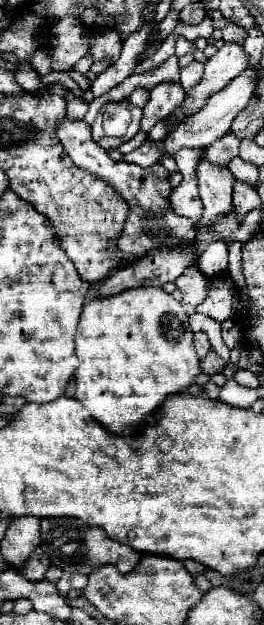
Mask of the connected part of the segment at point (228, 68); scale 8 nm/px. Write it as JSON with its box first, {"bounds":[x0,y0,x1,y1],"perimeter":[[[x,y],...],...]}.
{"bounds":[169,43,247,127],"perimeter":[[[225,43],[209,61],[205,63],[205,75],[197,87],[193,87],[183,105],[175,109],[169,117],[173,119],[173,127],[181,123],[187,115],[199,111],[207,99],[221,91],[233,77],[237,77],[247,67],[247,53],[243,53],[243,45]]]}

